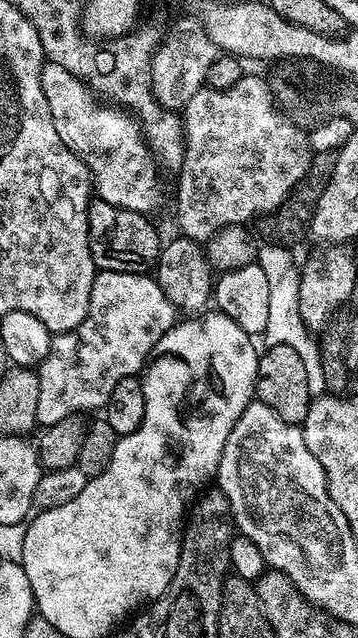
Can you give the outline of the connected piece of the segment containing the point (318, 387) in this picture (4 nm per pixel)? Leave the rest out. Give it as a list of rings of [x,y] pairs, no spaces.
[[[269,243],[260,245],[256,253],[256,262],[263,272],[266,273],[267,284],[270,285],[270,315],[268,316],[267,328],[261,335],[262,345],[269,349],[278,344],[287,344],[295,349],[302,357],[306,365],[307,388],[311,396],[320,396],[327,392],[326,380],[322,364],[320,343],[311,335],[302,314],[299,312],[299,280],[302,271],[299,262],[296,262],[294,251],[286,246],[271,245]]]

